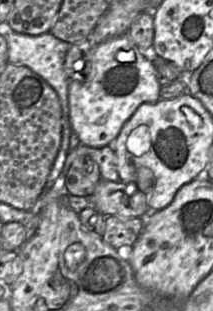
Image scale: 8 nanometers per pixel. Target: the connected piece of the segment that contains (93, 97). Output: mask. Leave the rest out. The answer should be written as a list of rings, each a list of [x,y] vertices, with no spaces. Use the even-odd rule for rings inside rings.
[[[127,34],[92,46],[91,62],[69,80],[69,119],[80,143],[101,148],[112,145],[120,130],[142,103],[160,100],[158,73],[152,61]]]

